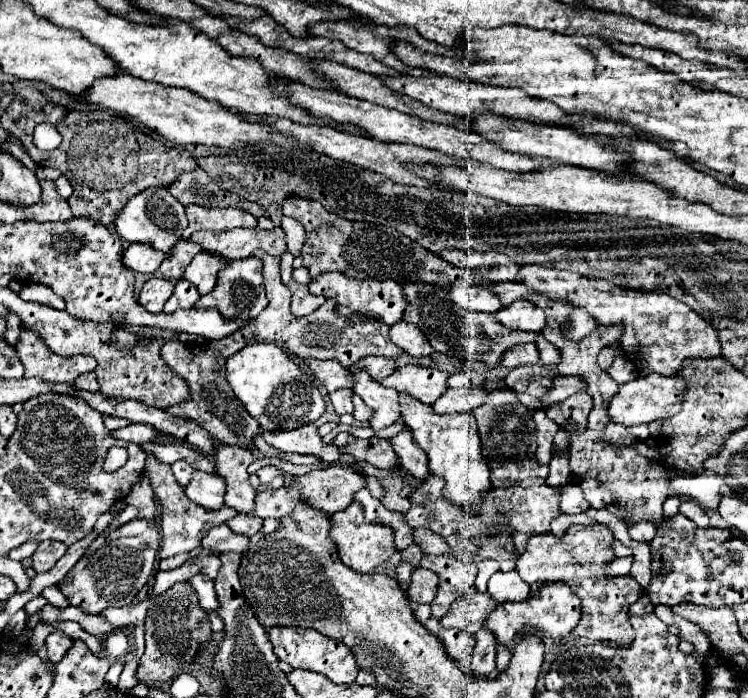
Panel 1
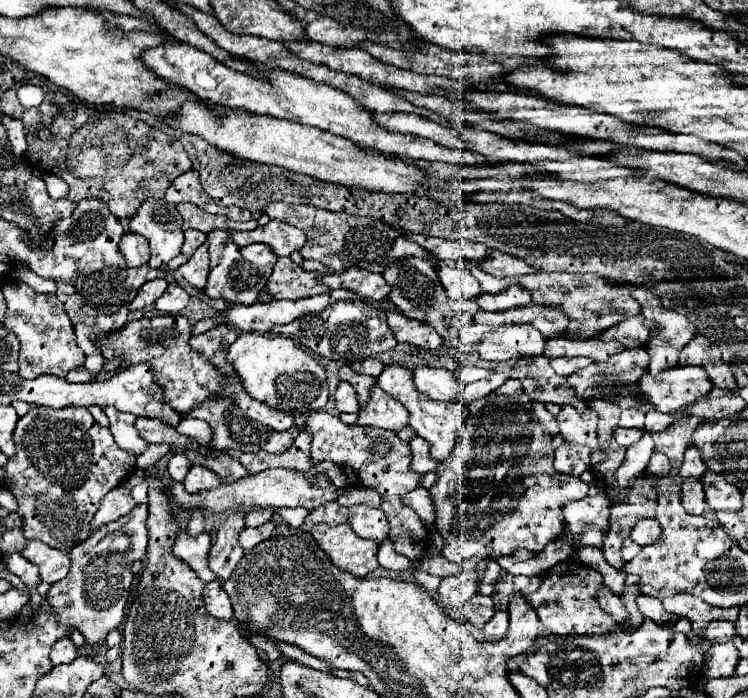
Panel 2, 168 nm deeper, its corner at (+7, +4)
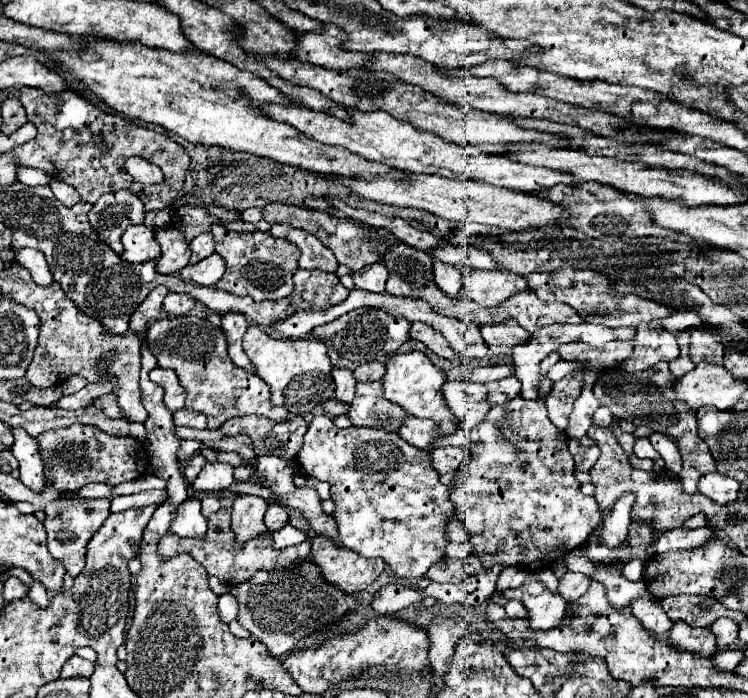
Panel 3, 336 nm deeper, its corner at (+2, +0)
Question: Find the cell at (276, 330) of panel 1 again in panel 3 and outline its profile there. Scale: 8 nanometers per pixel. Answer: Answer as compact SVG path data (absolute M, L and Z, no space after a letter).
M361 307L361 309L341 315L339 319L335 319L331 323L315 327L313 337L335 347L341 357L345 357L353 363L369 363L369 361L377 361L385 355L395 353L409 339L409 329L411 329L411 323L403 317L387 315L381 309Z

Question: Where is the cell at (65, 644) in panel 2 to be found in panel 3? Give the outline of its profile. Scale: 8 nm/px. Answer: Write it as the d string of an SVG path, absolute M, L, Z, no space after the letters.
M73 655L65 665L63 665L63 671L61 671L61 677L63 679L71 679L71 677L91 677L95 671L95 665L91 661L85 661L77 655Z

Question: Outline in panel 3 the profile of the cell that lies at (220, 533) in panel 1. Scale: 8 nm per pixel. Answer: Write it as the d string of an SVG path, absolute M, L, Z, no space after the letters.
M287 523L285 527L281 527L279 531L273 533L273 545L275 545L275 549L293 547L293 545L299 545L299 543L303 543L303 541L307 541L307 539L309 539L309 537L307 537L305 531L297 529L297 527L289 525L289 523Z

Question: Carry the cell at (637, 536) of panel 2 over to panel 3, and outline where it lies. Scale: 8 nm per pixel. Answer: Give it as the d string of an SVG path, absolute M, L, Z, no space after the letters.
M699 527L699 529L671 529L659 535L659 539L655 541L655 551L657 553L665 553L671 549L695 549L699 545L705 545L711 537L715 537L715 533L709 527Z

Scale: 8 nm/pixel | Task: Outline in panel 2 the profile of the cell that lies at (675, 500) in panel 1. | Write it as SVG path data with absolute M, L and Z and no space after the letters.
M654 452L647 466L647 471L653 474L668 475L671 469L670 461L666 455Z

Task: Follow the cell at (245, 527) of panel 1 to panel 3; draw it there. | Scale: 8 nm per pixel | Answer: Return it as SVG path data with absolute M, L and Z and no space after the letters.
M271 503L271 507L267 509L265 513L265 525L269 531L275 531L275 529L281 529L283 525L287 525L289 521L289 511L287 507L279 505L279 503Z

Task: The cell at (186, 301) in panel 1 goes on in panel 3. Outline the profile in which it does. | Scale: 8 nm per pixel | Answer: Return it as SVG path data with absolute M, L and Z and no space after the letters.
M169 293L163 301L163 309L169 315L187 315L195 307L195 299L187 293Z

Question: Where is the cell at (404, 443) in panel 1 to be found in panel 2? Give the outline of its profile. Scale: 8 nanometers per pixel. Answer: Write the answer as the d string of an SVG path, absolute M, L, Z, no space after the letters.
M412 437L410 439L410 449L412 449L412 463L410 467L414 471L418 471L420 475L428 473L428 471L436 471L438 463L434 459L430 459L430 453L428 453L428 443L422 441L422 437Z

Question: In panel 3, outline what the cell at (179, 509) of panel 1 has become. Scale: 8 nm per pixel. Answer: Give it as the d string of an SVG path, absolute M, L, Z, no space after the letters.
M107 393L107 395L99 397L93 405L95 405L99 411L103 411L107 417L111 417L111 419L119 419L119 417L123 417L123 413L121 413L121 409L119 409L119 405L117 405L113 393Z

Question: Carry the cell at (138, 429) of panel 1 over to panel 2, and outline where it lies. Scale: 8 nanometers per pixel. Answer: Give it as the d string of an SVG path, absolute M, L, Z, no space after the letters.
M138 417L136 419L136 427L140 437L144 437L148 443L168 443L180 449L190 447L194 441L180 435L174 427L164 425L160 419L146 419L146 417Z

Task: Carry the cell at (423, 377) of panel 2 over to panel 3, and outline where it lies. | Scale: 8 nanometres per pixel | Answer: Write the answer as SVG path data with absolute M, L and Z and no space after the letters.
M447 381L443 385L443 393L447 397L447 403L455 417L459 419L461 427L471 431L475 425L479 425L485 415L491 409L491 403L487 399L489 391L485 385L477 385L471 381Z

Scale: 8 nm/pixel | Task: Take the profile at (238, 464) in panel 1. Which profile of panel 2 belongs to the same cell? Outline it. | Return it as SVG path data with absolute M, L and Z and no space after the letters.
M182 419L180 425L176 427L176 431L190 437L190 439L194 439L198 447L202 447L206 451L212 451L212 431L210 431L210 425L206 421Z

